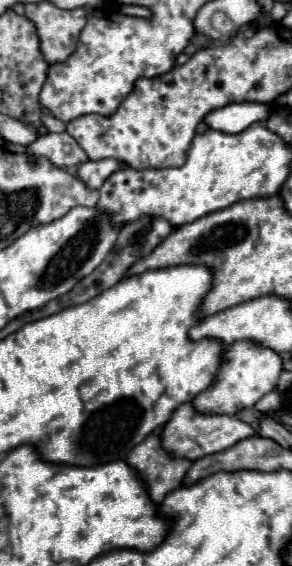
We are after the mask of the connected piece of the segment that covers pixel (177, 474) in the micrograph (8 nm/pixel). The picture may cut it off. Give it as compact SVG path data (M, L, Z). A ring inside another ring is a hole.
M158 427L158 431L152 431L134 451L128 455L128 463L140 473L144 483L148 485L150 497L154 503L162 503L162 499L182 485L186 471L190 469L192 461L170 457L160 443L164 427Z

